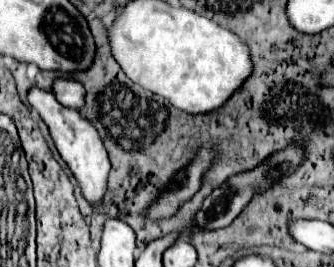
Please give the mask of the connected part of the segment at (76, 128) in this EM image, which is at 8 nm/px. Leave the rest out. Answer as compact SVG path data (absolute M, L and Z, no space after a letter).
M37 86L29 88L27 100L29 100L31 108L35 108L39 112L39 116L43 118L43 122L49 126L51 138L53 138L61 158L65 160L65 164L73 172L73 176L75 176L75 180L81 188L83 198L89 204L101 204L103 196L105 196L105 190L107 190L107 176L109 176L109 170L111 170L111 162L107 158L107 150L105 150L103 142L99 140L99 134L91 126L91 122L83 120L79 112L61 106L51 92L41 90Z

